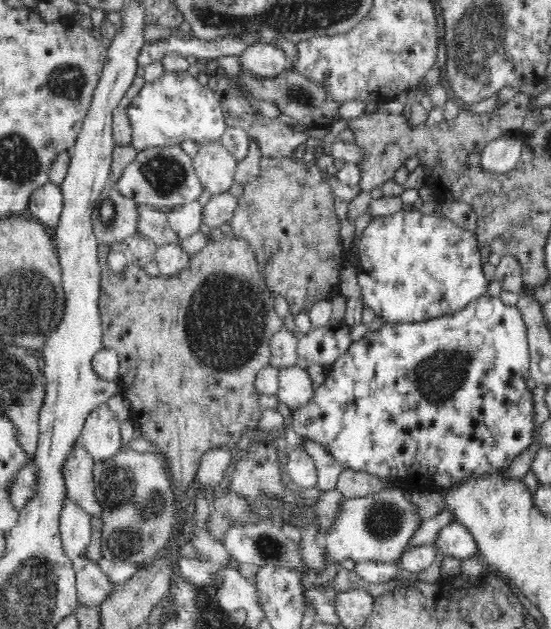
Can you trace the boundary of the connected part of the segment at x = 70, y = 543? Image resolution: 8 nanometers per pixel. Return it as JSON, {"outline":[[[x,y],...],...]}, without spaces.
{"outline":[[[66,494],[60,505],[62,508],[58,512],[59,535],[65,556],[71,559],[84,557],[87,554],[86,544],[90,540],[90,514]]]}

